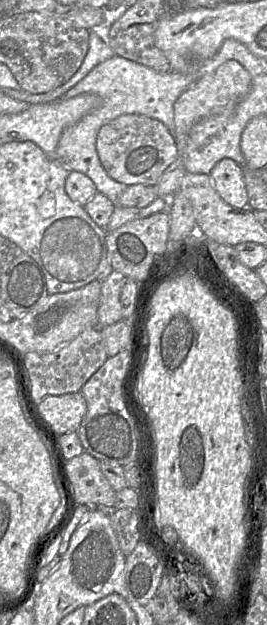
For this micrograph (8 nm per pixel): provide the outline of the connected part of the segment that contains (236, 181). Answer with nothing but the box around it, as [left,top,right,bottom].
[209,158,249,209]

